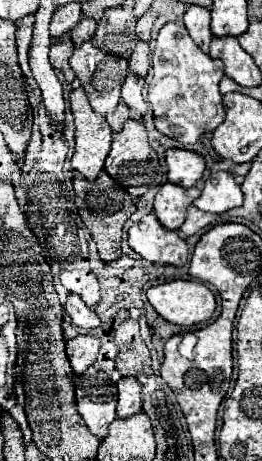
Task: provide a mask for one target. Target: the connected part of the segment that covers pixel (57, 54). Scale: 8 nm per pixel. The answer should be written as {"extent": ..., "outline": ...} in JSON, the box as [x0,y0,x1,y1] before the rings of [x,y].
{"extent":[50,34,76,84],"outline":[[[62,34],[62,38],[54,38],[52,48],[50,48],[50,62],[56,70],[60,70],[64,74],[68,84],[72,84],[72,80],[76,78],[68,64],[68,58],[72,52],[74,52],[74,44],[70,40],[70,34]]]}

